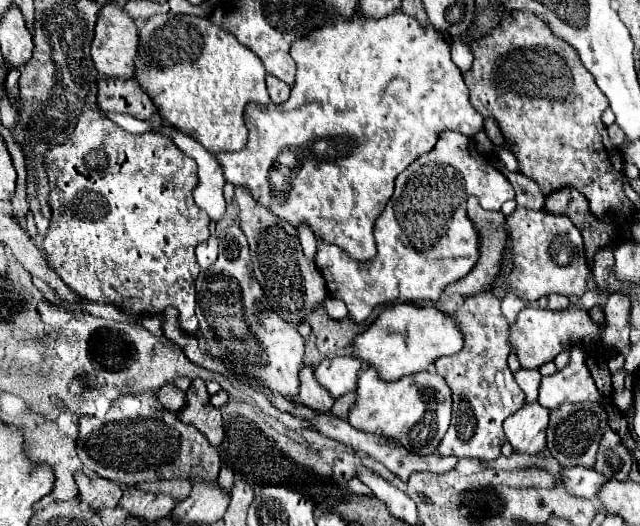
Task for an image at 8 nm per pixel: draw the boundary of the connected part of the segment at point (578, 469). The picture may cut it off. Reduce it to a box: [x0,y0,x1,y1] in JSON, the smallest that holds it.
[559,466,605,498]

